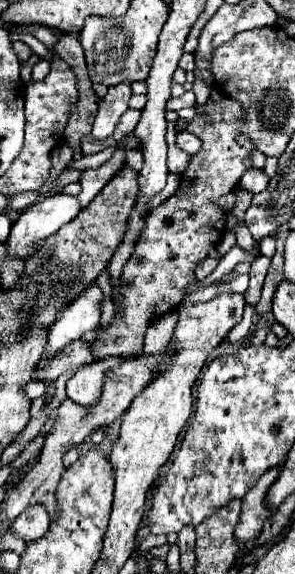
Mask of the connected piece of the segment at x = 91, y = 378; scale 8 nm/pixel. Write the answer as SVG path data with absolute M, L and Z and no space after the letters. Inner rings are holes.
M108 356L90 363L90 365L84 365L82 369L76 371L76 375L72 379L68 379L68 385L66 385L68 397L82 407L96 405L100 395L102 395L106 369L117 366L127 359L119 356Z

